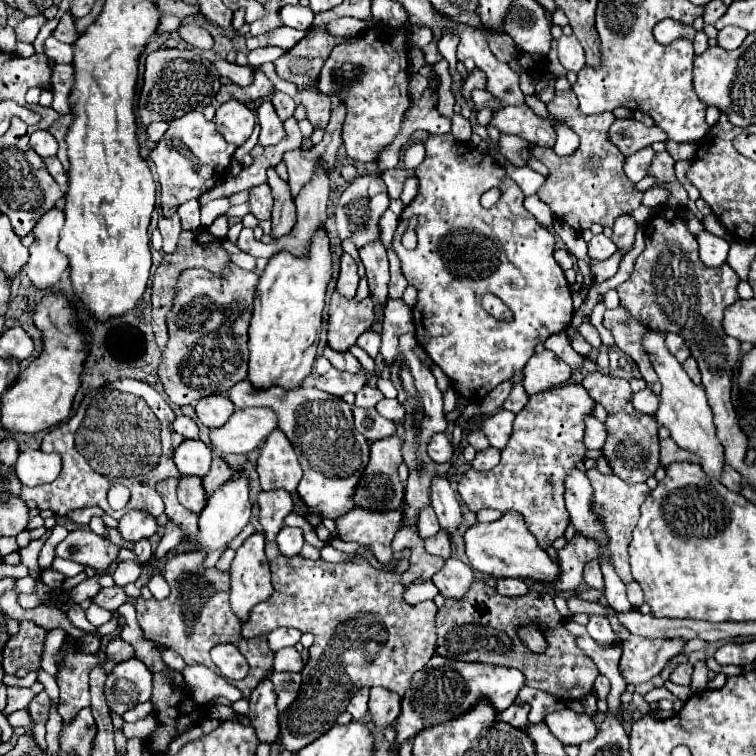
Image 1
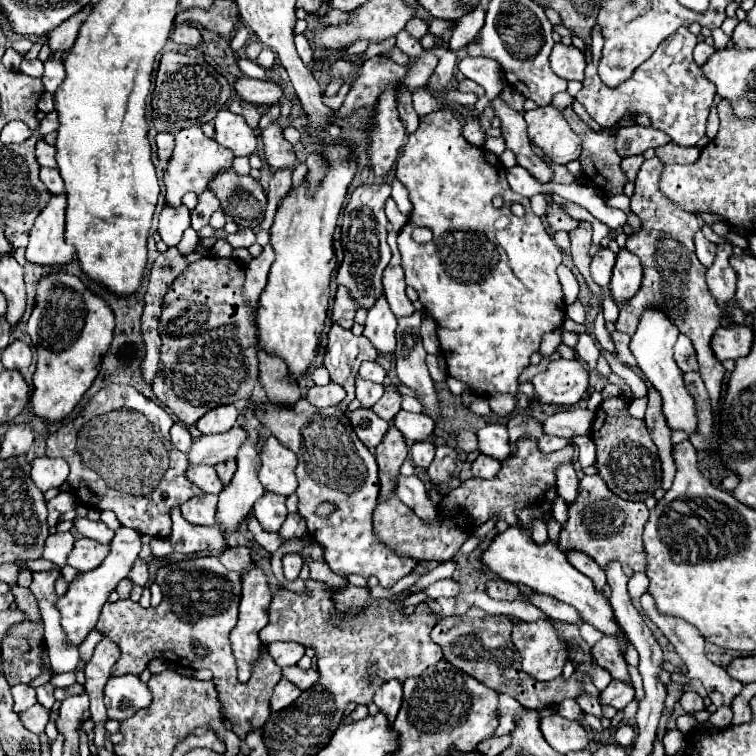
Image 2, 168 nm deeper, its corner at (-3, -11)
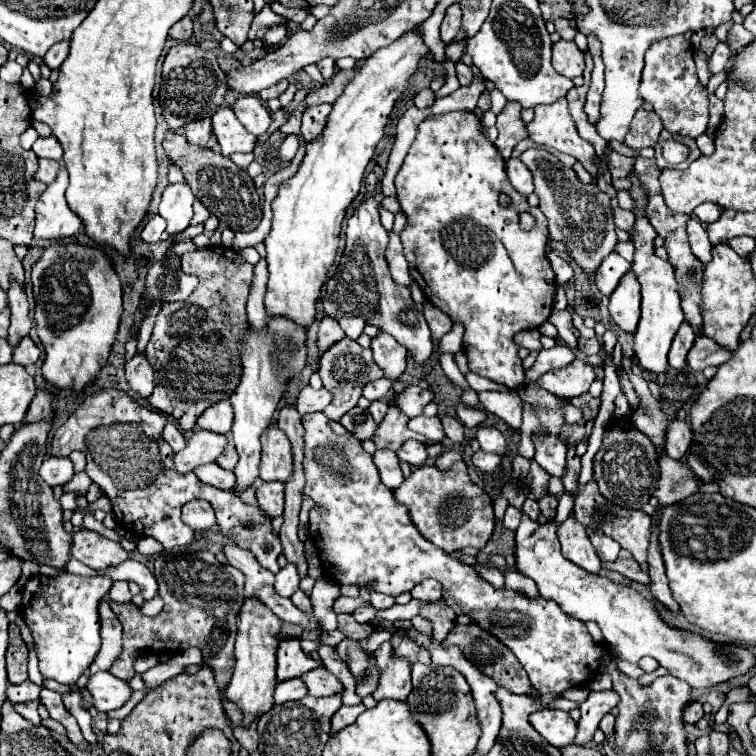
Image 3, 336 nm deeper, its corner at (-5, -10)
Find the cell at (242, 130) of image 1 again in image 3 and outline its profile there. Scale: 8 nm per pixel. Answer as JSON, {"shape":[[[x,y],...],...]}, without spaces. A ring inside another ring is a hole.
{"shape":[[[219,107],[213,115],[213,135],[221,145],[221,153],[229,157],[231,153],[251,153],[255,147],[255,135],[251,135],[235,117],[229,107]]]}

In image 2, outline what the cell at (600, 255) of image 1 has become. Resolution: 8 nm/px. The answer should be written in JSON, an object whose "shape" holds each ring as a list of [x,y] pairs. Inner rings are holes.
{"shape":[[[599,248],[597,254],[593,256],[591,276],[603,290],[607,290],[607,286],[609,286],[613,264],[615,264],[615,254],[609,248]]]}

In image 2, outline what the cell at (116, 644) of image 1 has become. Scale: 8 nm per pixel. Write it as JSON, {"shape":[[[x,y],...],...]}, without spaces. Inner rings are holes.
{"shape":[[[215,556],[161,566],[155,580],[163,590],[161,604],[157,608],[123,608],[123,600],[107,602],[97,620],[97,630],[109,636],[121,650],[111,672],[113,676],[139,676],[149,660],[159,656],[183,668],[211,670],[219,700],[227,712],[225,716],[233,722],[233,732],[243,740],[249,730],[261,728],[269,718],[269,702],[277,680],[281,680],[281,668],[273,664],[271,656],[263,656],[259,662],[259,688],[239,684],[237,680],[229,632],[237,622],[239,580],[239,574],[225,570]]]}

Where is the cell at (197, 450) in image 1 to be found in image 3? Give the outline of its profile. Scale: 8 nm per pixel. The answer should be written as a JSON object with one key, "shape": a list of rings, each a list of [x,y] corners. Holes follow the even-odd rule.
{"shape":[[[207,463],[207,465],[199,465],[195,471],[193,471],[203,483],[211,485],[211,487],[217,487],[217,489],[225,489],[225,491],[231,491],[235,487],[235,473],[233,471],[227,471],[223,467],[219,467],[217,463]]]}

